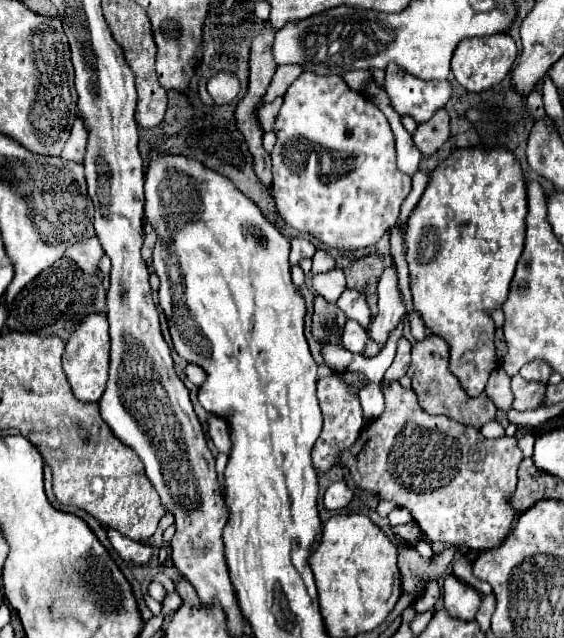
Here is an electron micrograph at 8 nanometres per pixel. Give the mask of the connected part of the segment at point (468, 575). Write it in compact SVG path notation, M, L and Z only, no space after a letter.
M462 556L460 559L454 562L453 574L461 581L472 586L474 589L484 595L492 593L490 588L489 591L485 591L487 590L487 585L489 585L487 582L481 581L474 577L474 574L472 573L472 562L466 556Z

